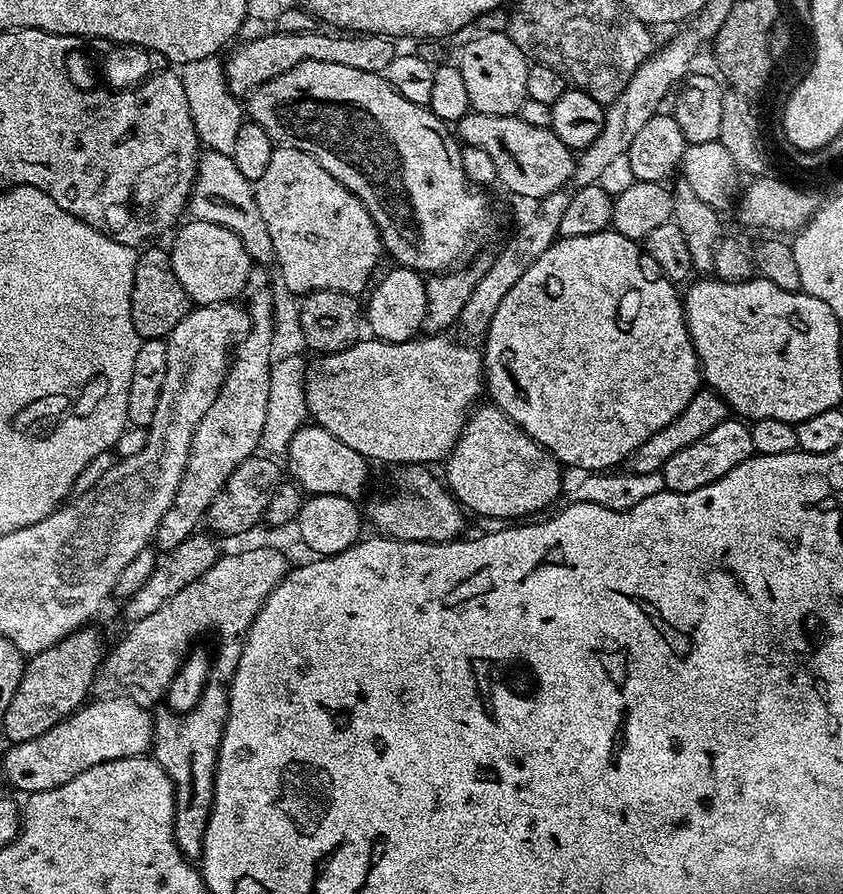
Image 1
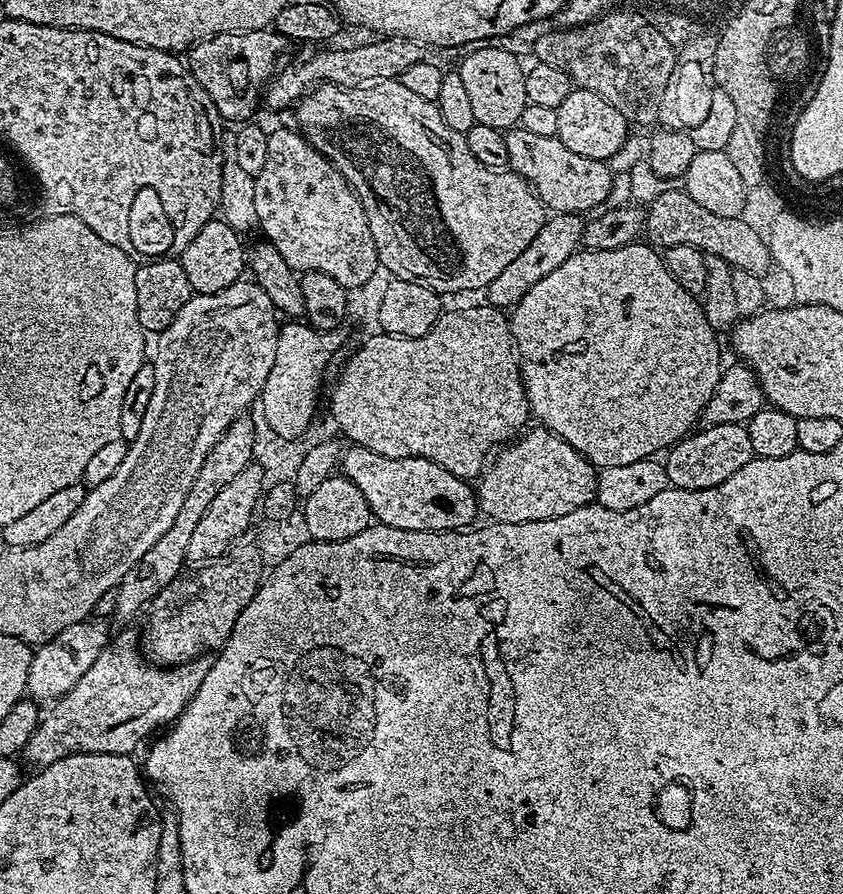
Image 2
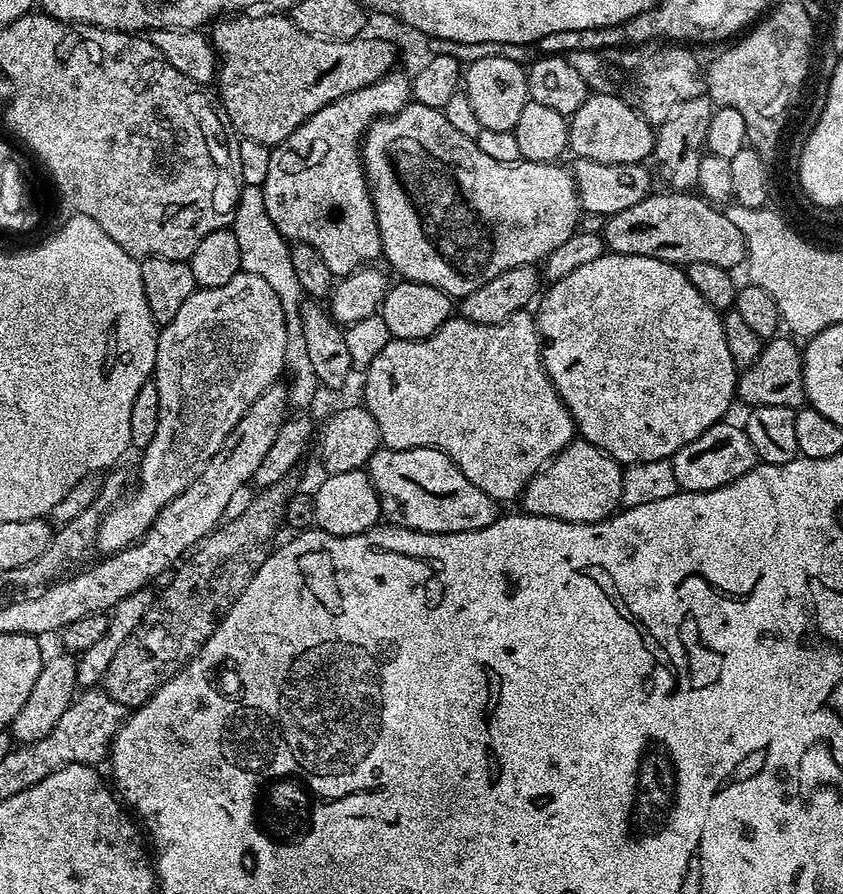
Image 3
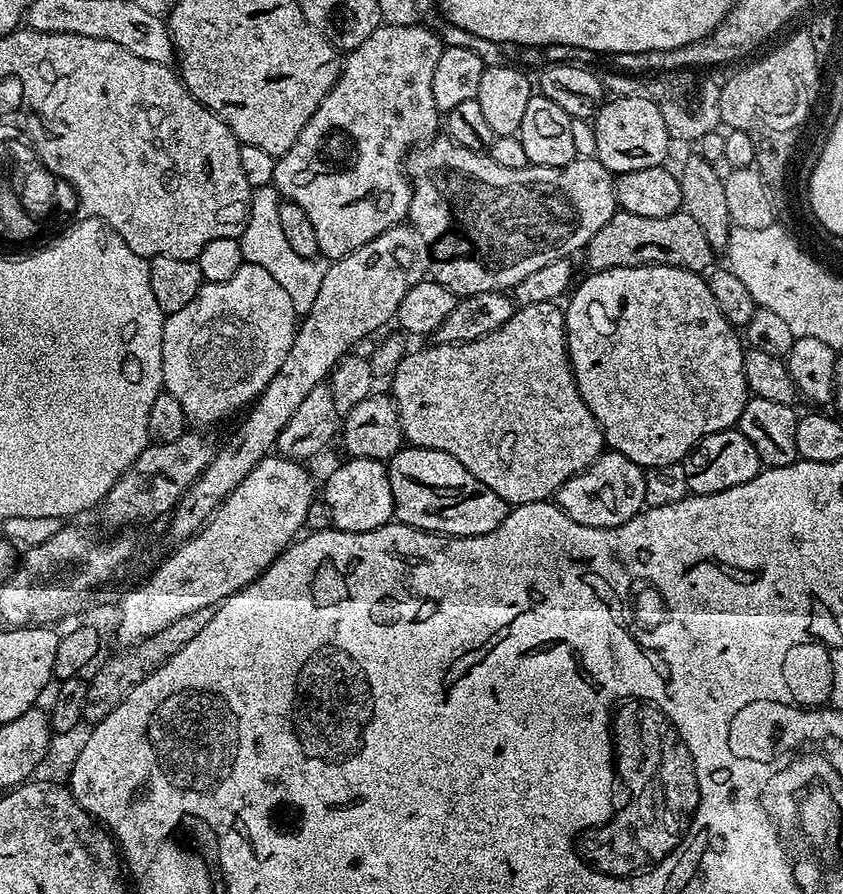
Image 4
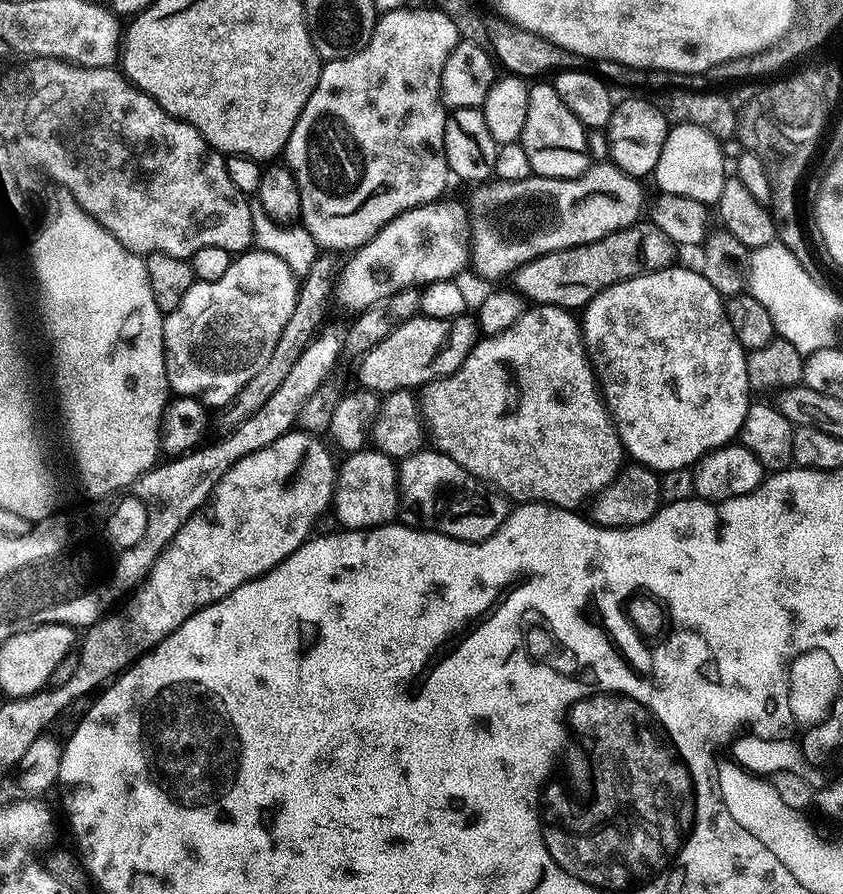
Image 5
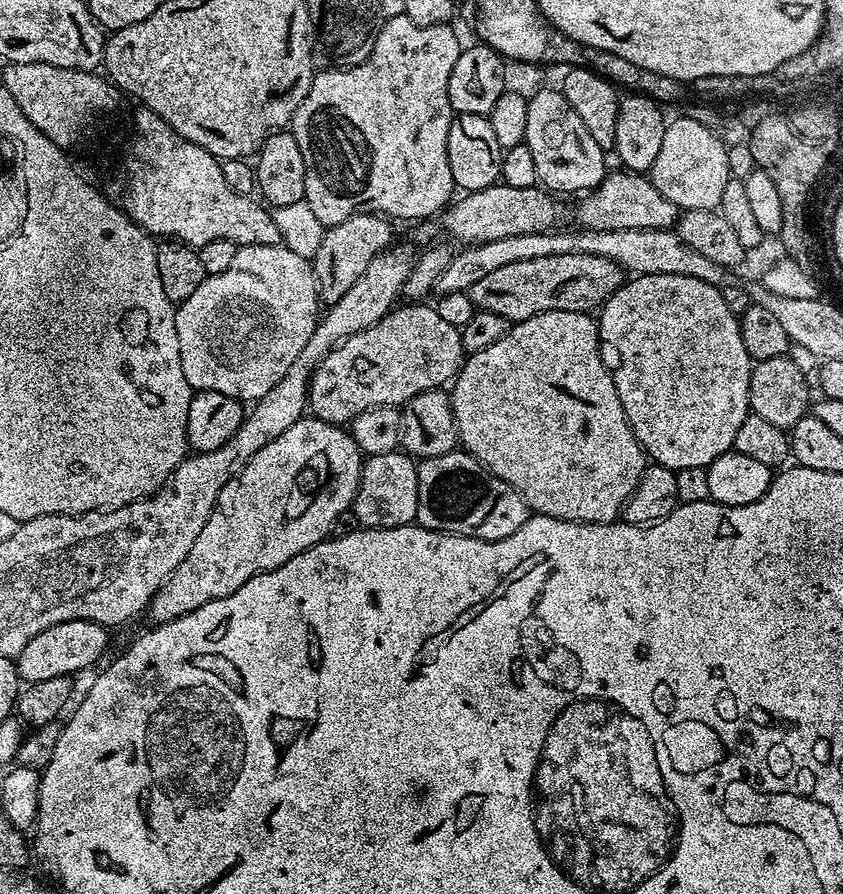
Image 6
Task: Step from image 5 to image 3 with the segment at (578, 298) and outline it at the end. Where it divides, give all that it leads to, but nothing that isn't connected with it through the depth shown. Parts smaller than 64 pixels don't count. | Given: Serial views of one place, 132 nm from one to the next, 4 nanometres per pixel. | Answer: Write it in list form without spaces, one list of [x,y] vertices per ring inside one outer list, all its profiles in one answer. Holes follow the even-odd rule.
[[[653,191],[638,206],[607,217],[602,235],[609,253],[617,256],[658,258],[668,264],[687,266],[694,262],[711,262],[729,270],[743,265],[748,258],[742,230],[726,218],[715,203],[691,191]]]

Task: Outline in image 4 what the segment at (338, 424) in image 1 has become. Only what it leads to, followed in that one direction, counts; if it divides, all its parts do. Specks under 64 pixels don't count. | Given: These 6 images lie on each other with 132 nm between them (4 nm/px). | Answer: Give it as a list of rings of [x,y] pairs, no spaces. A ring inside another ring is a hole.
[[[534,302],[517,307],[516,313],[498,330],[465,344],[432,342],[429,348],[420,348],[417,352],[409,351],[396,365],[395,371],[390,376],[390,382],[392,382],[390,395],[396,404],[405,441],[414,448],[442,450],[458,458],[458,462],[462,462],[462,466],[466,466],[466,470],[470,470],[470,474],[474,474],[478,482],[490,486],[490,490],[494,490],[494,494],[498,494],[498,498],[502,498],[510,506],[533,504],[543,500],[551,501],[556,491],[571,476],[585,472],[606,448],[600,424],[594,418],[594,414],[590,414],[590,406],[582,402],[582,394],[576,385],[572,367],[568,365],[568,341],[564,335],[564,308],[556,302]]]

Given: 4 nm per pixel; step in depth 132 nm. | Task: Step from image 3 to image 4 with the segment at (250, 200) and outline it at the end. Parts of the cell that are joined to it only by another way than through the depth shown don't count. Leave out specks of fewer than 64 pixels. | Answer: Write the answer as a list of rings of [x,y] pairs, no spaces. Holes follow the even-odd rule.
[[[275,187],[257,188],[252,193],[252,202],[248,206],[248,218],[244,221],[244,233],[239,236],[240,249],[245,264],[262,266],[286,290],[290,303],[294,305],[297,317],[307,316],[310,306],[314,306],[314,298],[318,298],[318,290],[322,287],[325,261],[320,258],[307,260],[302,254],[294,254],[290,250],[290,242],[282,234],[282,226],[278,222],[278,210],[282,200]]]

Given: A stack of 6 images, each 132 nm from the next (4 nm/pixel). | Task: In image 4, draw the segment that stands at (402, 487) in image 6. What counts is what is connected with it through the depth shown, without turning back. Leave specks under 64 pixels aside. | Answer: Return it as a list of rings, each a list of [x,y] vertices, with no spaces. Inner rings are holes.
[[[348,458],[328,476],[322,499],[328,505],[332,528],[342,532],[369,532],[389,523],[394,516],[394,498],[385,461]]]

